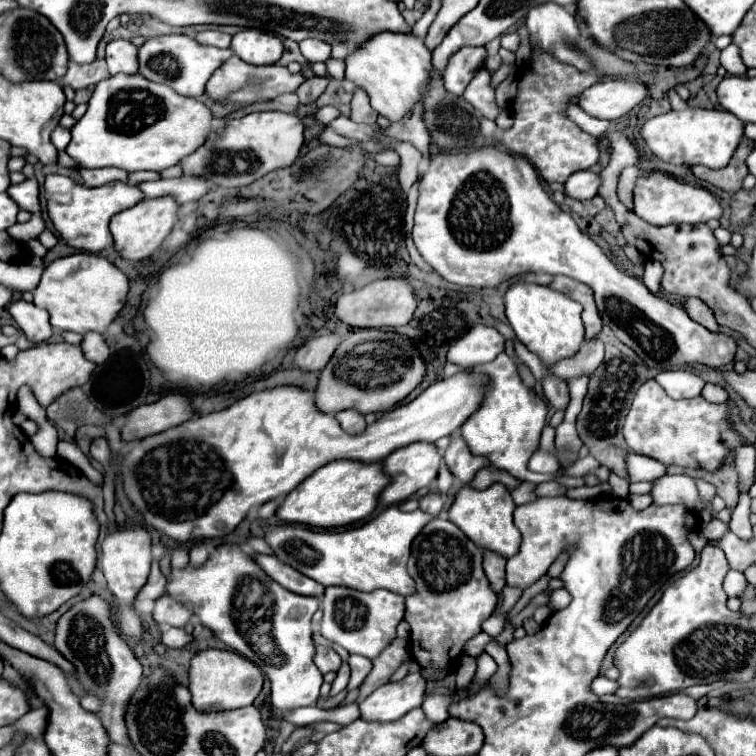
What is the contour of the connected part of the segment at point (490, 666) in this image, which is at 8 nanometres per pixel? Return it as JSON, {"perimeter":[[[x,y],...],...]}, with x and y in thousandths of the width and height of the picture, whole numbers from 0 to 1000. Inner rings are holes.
{"perimeter":[[[644,864],[634,866],[634,869],[631,869],[631,890],[628,890],[626,901],[615,909],[618,922],[623,922],[623,919],[634,917],[634,914],[644,906],[644,901],[649,898],[649,893],[652,893],[655,888],[657,888],[657,877],[652,874],[652,869],[649,869],[649,866],[644,866]]]}

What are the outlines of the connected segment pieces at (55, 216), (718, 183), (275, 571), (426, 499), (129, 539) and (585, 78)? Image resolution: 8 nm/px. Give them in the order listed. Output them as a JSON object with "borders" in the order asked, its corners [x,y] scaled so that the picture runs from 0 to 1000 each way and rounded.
{"borders":[[[[62,231],[60,237],[60,263],[62,263],[62,282],[78,311],[91,327],[134,335],[142,327],[142,298],[144,290],[184,266],[189,266],[189,255],[168,242],[144,242],[136,247],[112,247],[97,242],[97,237],[83,231]]],[[[983,181],[978,194],[972,197],[967,213],[962,216],[962,221],[954,221],[954,224],[938,224],[938,221],[930,221],[930,218],[914,218],[911,224],[917,226],[917,231],[922,237],[930,237],[962,255],[972,255],[980,250],[980,242],[983,237],[988,234],[988,218],[985,218],[985,210],[988,205],[996,200],[996,184],[991,181]]],[[[337,734],[337,742],[348,750],[348,755],[353,755],[353,761],[358,761],[358,766],[364,766],[369,774],[380,776],[388,784],[425,790],[430,782],[425,771],[417,771],[414,766],[390,755],[388,750],[380,750],[377,745],[364,739],[364,734]]],[[[567,649],[565,655],[560,655],[560,657],[554,660],[554,665],[557,665],[557,673],[560,673],[560,676],[573,679],[573,681],[578,681],[578,679],[586,673],[586,657],[583,657],[578,649]]],[[[173,694],[173,697],[163,697],[163,700],[152,700],[149,705],[144,705],[134,721],[136,726],[136,737],[134,737],[134,753],[139,758],[139,766],[144,771],[144,782],[149,784],[149,790],[157,798],[157,806],[152,808],[152,824],[160,832],[163,840],[168,843],[187,843],[189,829],[184,816],[179,813],[179,808],[173,806],[184,779],[194,771],[197,763],[197,753],[200,753],[200,705],[187,697],[187,694]]],[[[705,62],[700,91],[694,91],[684,107],[684,126],[676,139],[679,165],[665,173],[665,189],[676,202],[697,210],[724,242],[747,242],[761,226],[779,224],[792,213],[790,181],[769,173],[766,165],[747,152],[753,134],[790,107],[792,97],[787,91],[769,97],[761,89],[742,83],[731,73]]]]}

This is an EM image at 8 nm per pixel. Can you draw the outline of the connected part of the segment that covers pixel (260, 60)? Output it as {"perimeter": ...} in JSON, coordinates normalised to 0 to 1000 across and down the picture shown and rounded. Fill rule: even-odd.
{"perimeter":[[[321,38],[308,46],[306,67],[332,86],[361,86],[374,73],[374,54],[364,44],[343,38]]]}

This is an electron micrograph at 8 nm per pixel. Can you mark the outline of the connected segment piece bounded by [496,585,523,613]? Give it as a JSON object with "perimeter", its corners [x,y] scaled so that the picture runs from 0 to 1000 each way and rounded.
{"perimeter":[[[668,774],[664,782],[664,787],[667,788],[665,798],[656,806],[656,810],[673,810],[687,794],[690,784],[692,782],[689,779],[681,779],[673,774]]]}

